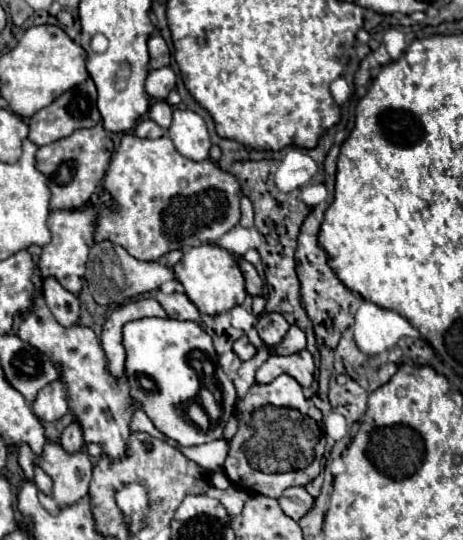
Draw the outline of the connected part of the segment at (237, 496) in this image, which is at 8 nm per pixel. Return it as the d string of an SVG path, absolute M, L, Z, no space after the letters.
M231 485L229 489L225 489L223 491L223 495L221 495L221 503L225 505L225 509L229 511L229 515L231 517L235 517L235 515L239 515L241 513L241 509L243 509L243 505L245 505L245 501L247 501L247 491L245 489L239 489L239 487L235 487L235 485Z

